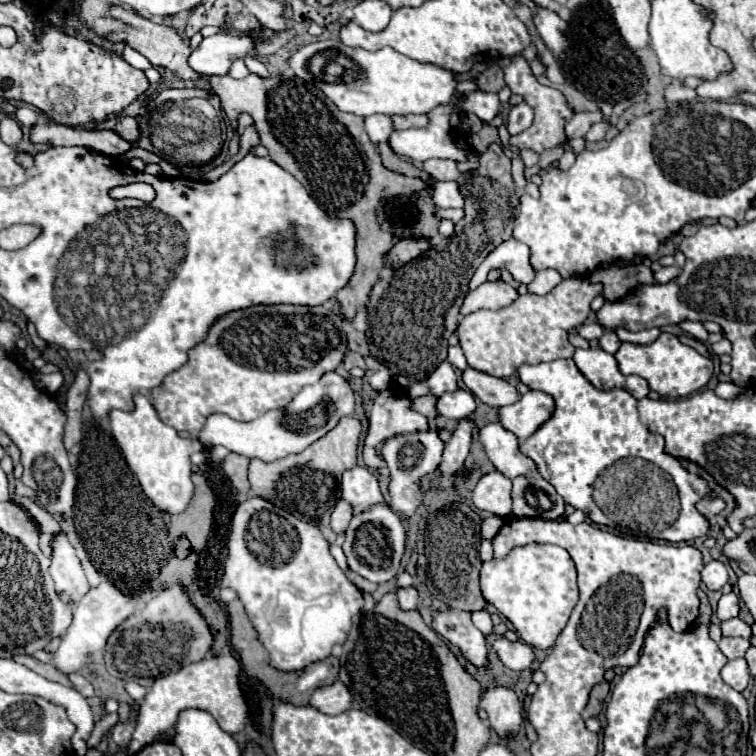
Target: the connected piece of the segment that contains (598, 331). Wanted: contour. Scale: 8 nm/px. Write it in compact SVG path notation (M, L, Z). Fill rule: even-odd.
M594 322L594 324L582 324L582 326L578 328L578 334L580 334L580 336L584 336L586 340L600 338L604 332L606 332L606 330L604 330L604 326L600 326L598 322Z

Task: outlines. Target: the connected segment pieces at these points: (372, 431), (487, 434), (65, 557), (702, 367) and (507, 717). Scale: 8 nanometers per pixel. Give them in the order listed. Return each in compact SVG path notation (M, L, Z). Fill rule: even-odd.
M392 388L378 392L368 422L370 426L362 454L364 454L364 464L372 470L386 468L386 464L378 464L378 446L382 442L392 438L394 434L428 430L428 420L410 408L410 398L404 392L396 392Z
M500 422L480 428L480 442L482 442L490 462L506 478L530 476L530 474L538 472L532 458L528 458L526 454L520 454L518 438L510 430L504 430L504 426Z
M62 532L56 534L52 542L52 550L54 550L54 556L52 556L50 574L54 578L56 592L66 602L78 602L88 592L88 580L80 566L80 560L76 558L74 548L68 544Z
M662 332L652 344L624 342L618 350L618 366L622 374L638 374L648 380L650 390L656 390L662 398L682 398L708 384L712 378L712 360L698 354L694 348L684 346L674 334Z
M506 686L484 688L480 694L480 708L486 710L490 726L500 736L514 734L522 724L522 704L518 702L514 690Z

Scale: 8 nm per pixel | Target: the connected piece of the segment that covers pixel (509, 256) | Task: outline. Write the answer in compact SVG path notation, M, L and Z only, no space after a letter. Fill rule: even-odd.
M514 238L502 242L496 250L492 250L486 256L486 260L476 268L468 288L476 290L482 282L486 282L486 274L492 268L500 268L500 270L506 268L506 270L510 270L510 274L518 282L524 282L524 284L530 284L534 280L534 276L536 276L536 272L532 270L532 264L530 264L530 250L528 250L528 246L524 246L522 242L516 242Z

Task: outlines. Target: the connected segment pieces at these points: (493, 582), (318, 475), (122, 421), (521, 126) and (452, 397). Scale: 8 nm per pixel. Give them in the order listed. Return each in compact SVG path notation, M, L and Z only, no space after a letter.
M554 544L516 546L506 558L484 562L480 588L484 598L514 624L518 638L538 650L554 646L578 602L574 562L564 548Z
M344 416L334 430L330 430L324 438L316 440L300 454L290 454L288 458L280 458L276 462L260 462L258 458L250 460L248 480L252 484L252 494L262 496L292 512L296 518L316 524L324 538L332 544L336 542L336 532L330 528L330 514L340 500L340 478L346 468L356 466L358 438L362 432L362 424L354 416Z
M140 392L134 396L134 410L110 410L110 426L112 434L130 466L134 476L138 478L144 494L154 502L156 508L166 510L170 514L182 512L192 496L192 464L190 454L200 450L200 442L192 438L180 438L178 432L160 422L154 406L150 404L148 394Z
M526 102L512 106L508 112L508 132L518 134L518 132L526 130L532 124L532 118L534 118L534 112Z
M454 390L454 392L448 392L448 394L442 394L438 398L438 414L446 416L446 418L454 418L454 420L460 420L460 418L466 418L470 416L474 410L476 410L476 400L472 396L472 392L468 390Z

